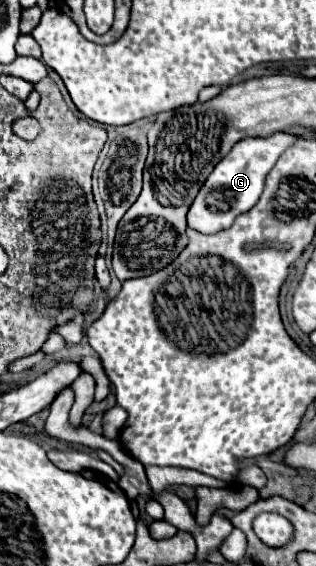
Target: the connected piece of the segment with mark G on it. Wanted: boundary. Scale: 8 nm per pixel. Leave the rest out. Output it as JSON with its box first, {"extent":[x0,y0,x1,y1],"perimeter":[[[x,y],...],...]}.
{"extent":[188,133,294,233],"perimeter":[[[274,133],[266,139],[242,139],[238,141],[230,153],[214,167],[214,171],[204,181],[200,193],[196,195],[194,203],[188,211],[188,227],[200,233],[218,233],[222,229],[228,229],[234,219],[246,211],[250,211],[264,187],[264,179],[268,171],[274,167],[276,159],[282,155],[282,151],[294,143],[294,135],[288,133]]]}

